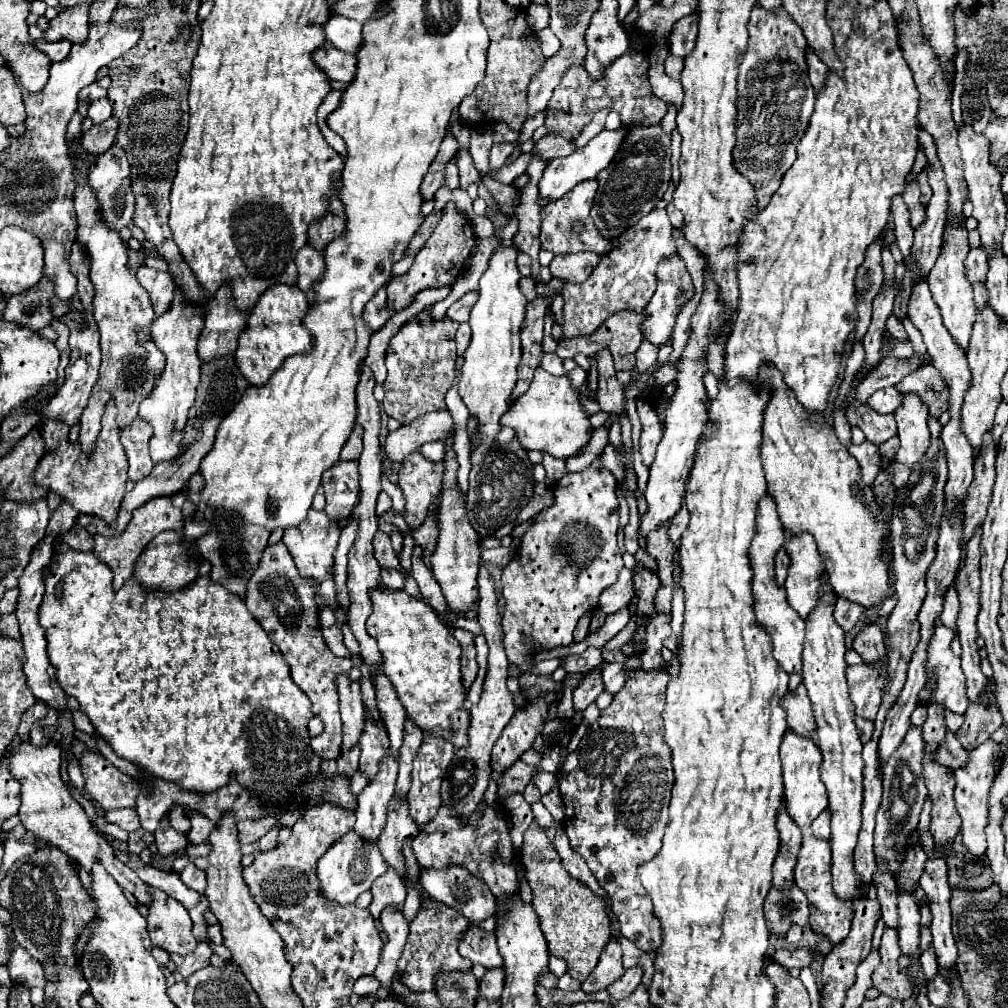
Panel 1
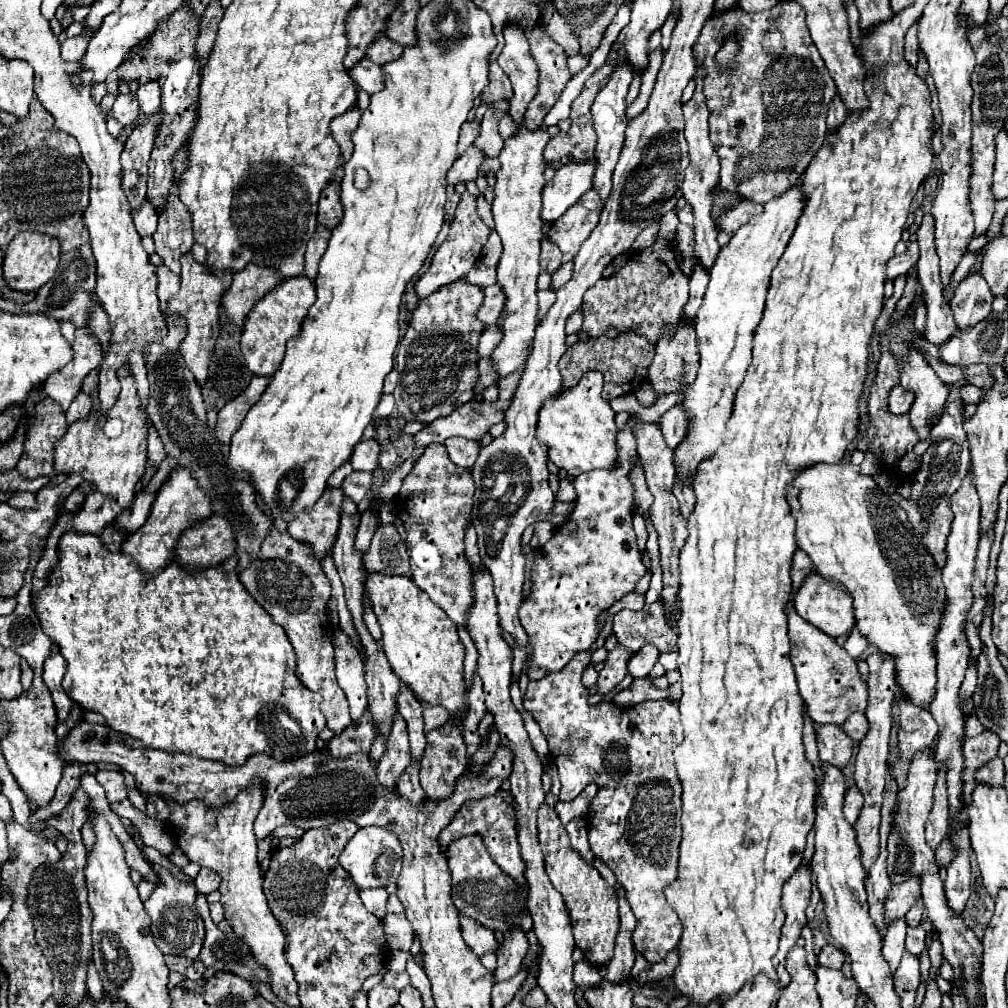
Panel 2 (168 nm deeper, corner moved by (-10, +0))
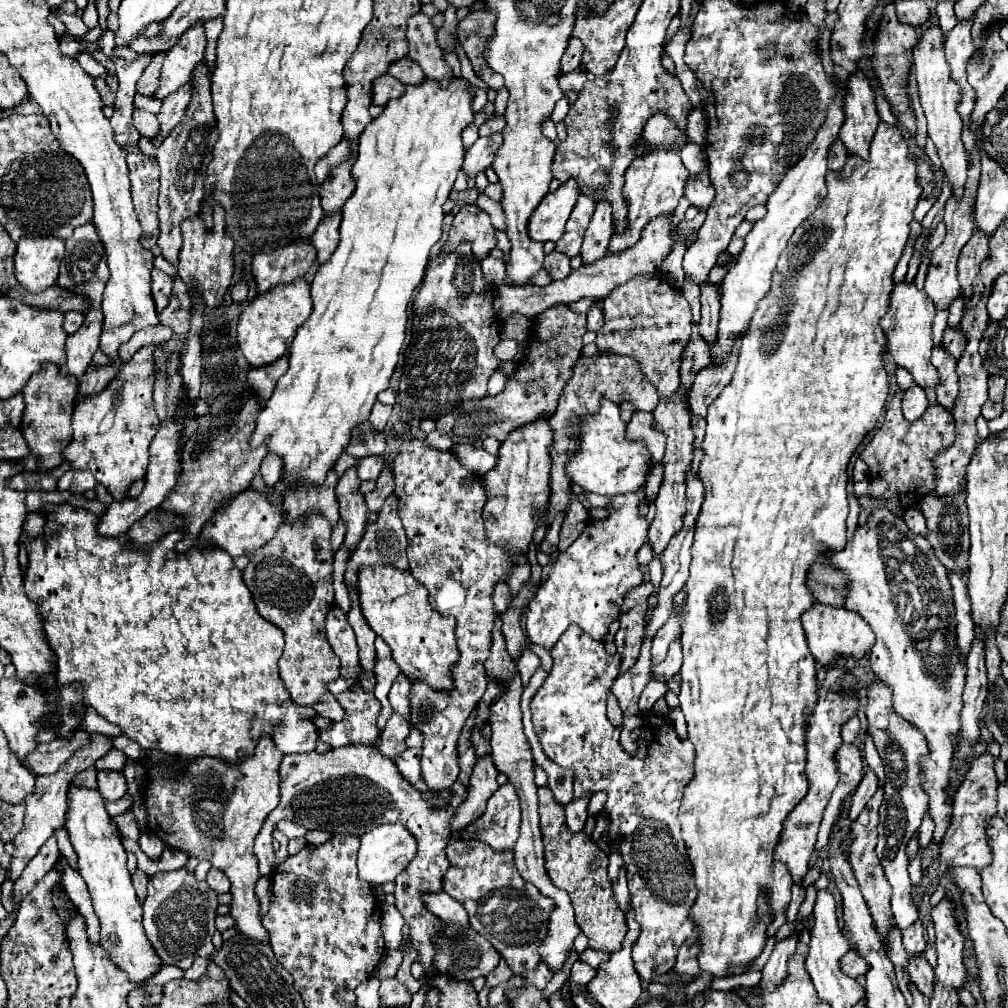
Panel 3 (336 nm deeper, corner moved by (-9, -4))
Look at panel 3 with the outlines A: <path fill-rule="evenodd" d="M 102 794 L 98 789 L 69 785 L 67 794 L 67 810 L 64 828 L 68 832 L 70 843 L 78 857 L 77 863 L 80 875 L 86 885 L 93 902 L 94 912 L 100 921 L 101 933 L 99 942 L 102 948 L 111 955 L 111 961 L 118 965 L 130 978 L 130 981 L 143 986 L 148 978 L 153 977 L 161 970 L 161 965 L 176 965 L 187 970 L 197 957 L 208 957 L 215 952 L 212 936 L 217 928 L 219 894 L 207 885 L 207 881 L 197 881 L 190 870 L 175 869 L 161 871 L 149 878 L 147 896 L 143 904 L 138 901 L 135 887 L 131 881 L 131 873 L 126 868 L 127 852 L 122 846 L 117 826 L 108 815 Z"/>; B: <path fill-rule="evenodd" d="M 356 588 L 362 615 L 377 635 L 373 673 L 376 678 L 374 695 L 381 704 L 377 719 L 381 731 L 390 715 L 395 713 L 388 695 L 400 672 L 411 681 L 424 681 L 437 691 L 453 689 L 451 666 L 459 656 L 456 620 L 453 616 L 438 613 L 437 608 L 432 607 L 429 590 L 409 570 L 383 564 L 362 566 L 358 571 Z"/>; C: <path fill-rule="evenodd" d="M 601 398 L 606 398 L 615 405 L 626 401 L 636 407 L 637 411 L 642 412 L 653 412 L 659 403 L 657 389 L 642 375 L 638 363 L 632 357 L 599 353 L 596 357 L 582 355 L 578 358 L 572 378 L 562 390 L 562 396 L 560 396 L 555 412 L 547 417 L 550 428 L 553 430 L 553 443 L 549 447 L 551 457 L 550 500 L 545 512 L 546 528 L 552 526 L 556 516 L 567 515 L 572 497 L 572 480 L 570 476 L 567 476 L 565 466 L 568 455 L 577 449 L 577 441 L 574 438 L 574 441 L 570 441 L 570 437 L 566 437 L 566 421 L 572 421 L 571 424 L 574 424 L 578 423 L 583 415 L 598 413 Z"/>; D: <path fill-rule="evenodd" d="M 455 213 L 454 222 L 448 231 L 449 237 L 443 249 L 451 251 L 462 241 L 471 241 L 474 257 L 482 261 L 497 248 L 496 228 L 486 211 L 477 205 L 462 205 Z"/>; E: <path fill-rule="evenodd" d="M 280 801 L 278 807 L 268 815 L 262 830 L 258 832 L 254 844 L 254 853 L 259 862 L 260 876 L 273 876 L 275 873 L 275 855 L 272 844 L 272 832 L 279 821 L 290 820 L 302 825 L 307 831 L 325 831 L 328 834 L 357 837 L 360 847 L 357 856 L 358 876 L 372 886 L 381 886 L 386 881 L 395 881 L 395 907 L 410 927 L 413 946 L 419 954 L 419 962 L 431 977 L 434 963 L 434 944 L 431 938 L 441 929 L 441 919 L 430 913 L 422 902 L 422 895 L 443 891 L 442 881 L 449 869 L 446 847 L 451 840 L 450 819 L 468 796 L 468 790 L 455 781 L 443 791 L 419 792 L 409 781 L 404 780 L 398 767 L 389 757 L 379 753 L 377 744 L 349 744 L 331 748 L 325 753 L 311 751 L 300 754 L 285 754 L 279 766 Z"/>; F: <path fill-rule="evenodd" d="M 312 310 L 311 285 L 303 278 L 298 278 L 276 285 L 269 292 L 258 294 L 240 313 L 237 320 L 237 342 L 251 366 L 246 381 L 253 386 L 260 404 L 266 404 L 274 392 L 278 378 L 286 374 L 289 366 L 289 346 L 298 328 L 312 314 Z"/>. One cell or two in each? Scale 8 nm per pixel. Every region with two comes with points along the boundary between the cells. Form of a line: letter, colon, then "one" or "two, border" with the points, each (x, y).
A: two, border (142, 904), (143, 932), (161, 964)
B: two, border (377, 636), (389, 648), (393, 661), (401, 671)
C: one
D: one
E: two, border (361, 838), (364, 832), (384, 822), (398, 822), (413, 836), (416, 853), (395, 880)
F: two, border (288, 352), (283, 353), (268, 364), (251, 368)

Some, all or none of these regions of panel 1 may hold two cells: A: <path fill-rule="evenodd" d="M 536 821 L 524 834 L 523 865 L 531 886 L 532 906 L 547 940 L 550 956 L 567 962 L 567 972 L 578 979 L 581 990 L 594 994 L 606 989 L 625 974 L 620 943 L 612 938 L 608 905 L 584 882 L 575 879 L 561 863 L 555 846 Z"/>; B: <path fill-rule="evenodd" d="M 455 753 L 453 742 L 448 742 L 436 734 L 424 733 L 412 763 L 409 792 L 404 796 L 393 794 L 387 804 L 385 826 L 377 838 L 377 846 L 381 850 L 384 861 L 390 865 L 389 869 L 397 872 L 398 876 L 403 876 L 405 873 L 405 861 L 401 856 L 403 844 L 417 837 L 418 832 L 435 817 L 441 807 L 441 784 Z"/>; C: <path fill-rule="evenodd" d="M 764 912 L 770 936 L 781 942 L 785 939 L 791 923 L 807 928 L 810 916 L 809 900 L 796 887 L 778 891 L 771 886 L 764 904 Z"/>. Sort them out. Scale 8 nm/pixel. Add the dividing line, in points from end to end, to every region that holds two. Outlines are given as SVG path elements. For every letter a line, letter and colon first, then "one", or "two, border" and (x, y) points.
A: two, border (612, 938), (602, 949), (594, 967), (581, 981)
B: two, border (406, 795), (409, 815), (420, 829)
C: one

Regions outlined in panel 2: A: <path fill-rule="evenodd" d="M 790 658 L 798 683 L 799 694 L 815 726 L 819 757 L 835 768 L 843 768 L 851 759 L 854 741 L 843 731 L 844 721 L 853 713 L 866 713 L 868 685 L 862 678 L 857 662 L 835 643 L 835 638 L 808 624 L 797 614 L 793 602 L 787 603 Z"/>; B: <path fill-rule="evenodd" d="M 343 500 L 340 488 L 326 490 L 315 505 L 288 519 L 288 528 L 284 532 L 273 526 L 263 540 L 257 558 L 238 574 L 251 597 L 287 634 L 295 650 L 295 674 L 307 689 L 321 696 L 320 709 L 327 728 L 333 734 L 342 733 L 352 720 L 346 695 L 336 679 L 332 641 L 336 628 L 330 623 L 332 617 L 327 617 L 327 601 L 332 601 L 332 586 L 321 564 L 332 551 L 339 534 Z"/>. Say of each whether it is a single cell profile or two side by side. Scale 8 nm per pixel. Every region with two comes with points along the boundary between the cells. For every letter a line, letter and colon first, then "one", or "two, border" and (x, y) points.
A: two, border (842, 725), (825, 723), (815, 728)
B: two, border (285, 530), (294, 538), (306, 544), (313, 557), (320, 564)

